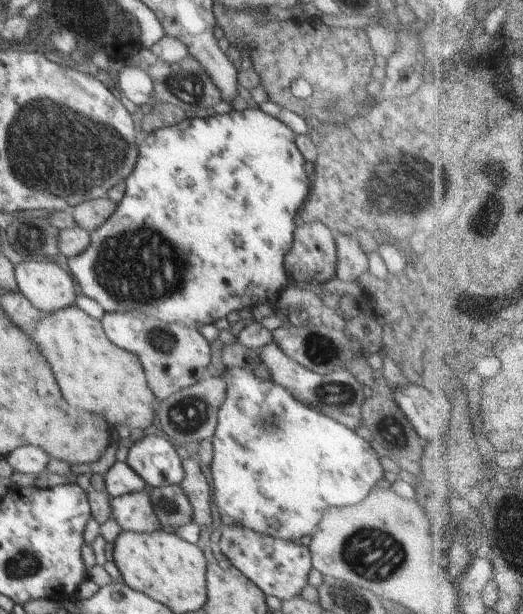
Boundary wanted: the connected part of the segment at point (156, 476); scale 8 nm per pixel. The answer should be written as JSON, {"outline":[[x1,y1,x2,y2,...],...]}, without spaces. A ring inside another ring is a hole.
{"outline":[[148,435,129,450,127,463,149,488,178,486,184,480,183,462,167,438]]}

